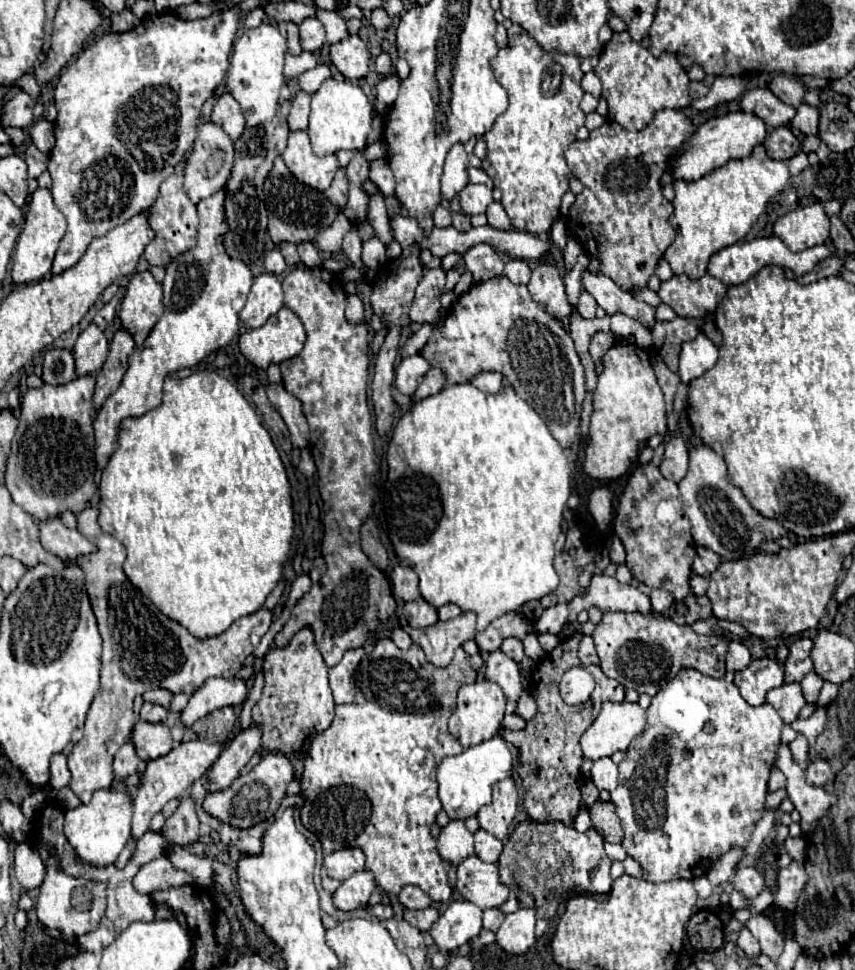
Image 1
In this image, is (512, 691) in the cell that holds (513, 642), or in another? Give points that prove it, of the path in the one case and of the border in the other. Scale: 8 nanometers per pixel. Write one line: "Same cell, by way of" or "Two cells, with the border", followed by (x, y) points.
Two cells, with the border (501, 648), (501, 651), (503, 651), (503, 653), (506, 653), (509, 657), (511, 657), (511, 659), (513, 659), (513, 661), (516, 661), (518, 663)

